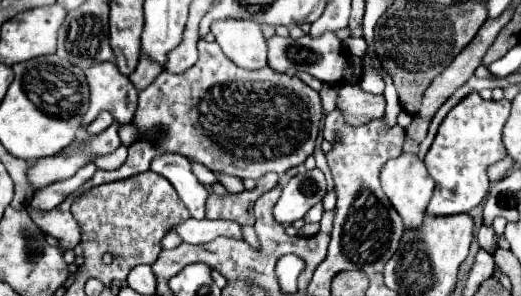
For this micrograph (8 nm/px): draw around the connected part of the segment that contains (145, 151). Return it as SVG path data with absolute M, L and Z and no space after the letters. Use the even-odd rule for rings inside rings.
M201 39L199 61L189 71L179 75L163 71L155 83L139 93L139 107L133 123L145 131L153 129L153 125L163 125L171 131L171 137L155 147L145 139L133 143L125 165L117 171L97 169L78 192L63 201L63 205L49 213L31 211L29 215L43 233L59 241L61 251L73 249L81 241L81 229L69 211L73 201L91 187L145 173L151 159L165 153L163 147L169 147L169 153L203 163L213 173L259 179L269 171L285 173L287 169L301 165L315 149L321 117L319 93L307 87L299 77L277 73L271 67L245 71L233 65L217 43Z

